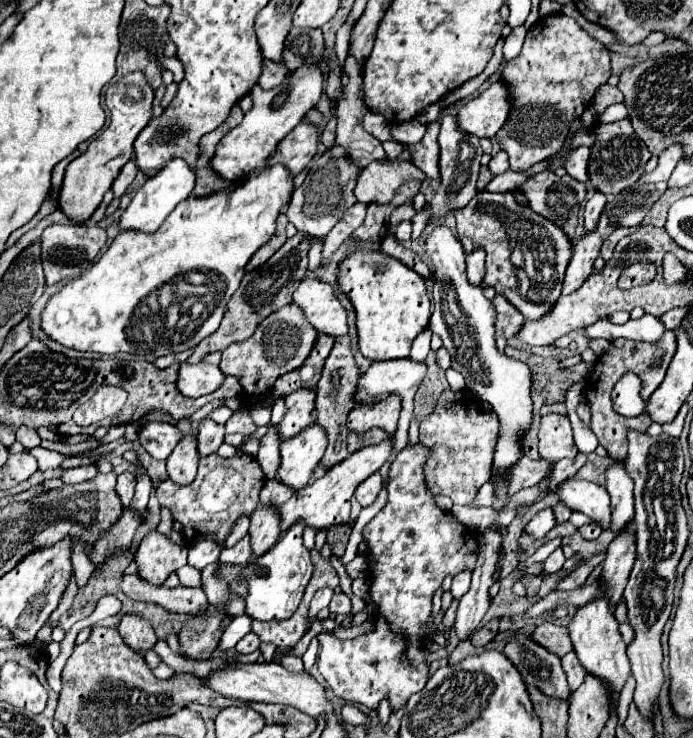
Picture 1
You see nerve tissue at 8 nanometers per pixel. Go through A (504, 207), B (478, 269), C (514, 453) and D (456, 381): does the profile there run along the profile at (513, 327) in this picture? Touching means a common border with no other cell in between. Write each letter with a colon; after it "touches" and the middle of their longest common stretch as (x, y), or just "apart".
A: touches (512, 304)
B: apart
C: touches (494, 317)
D: apart

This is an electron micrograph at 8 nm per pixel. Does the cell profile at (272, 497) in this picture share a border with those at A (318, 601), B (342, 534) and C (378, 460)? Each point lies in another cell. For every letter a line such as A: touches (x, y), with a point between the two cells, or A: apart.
A: apart
B: apart
C: touches (288, 499)

